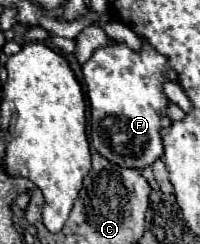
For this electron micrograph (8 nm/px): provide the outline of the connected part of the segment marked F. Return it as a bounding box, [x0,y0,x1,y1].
[82,42,176,168]

